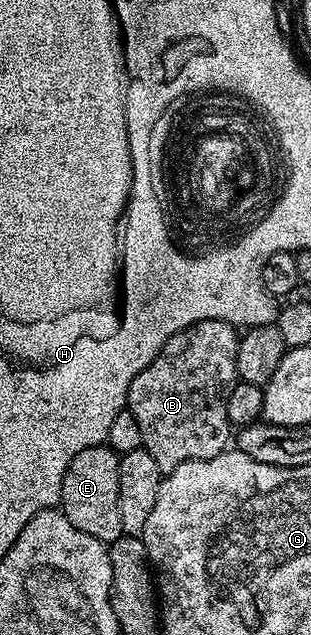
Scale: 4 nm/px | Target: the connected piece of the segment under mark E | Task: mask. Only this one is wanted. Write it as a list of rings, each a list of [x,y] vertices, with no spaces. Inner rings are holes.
[[[105,443],[84,447],[84,451],[80,451],[72,463],[68,463],[68,471],[64,471],[60,511],[68,523],[72,523],[72,527],[80,527],[84,535],[92,535],[104,543],[124,536],[118,498],[118,458],[119,454]]]

